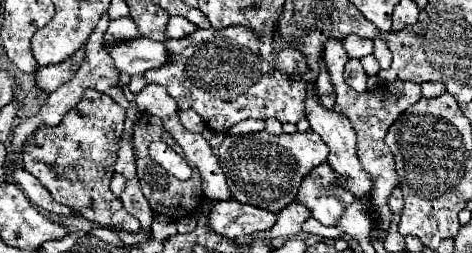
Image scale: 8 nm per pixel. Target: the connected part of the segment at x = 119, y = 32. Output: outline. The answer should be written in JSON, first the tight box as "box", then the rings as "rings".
{"box":[104,17,142,45],"rings":[[[120,17],[120,19],[112,19],[106,33],[104,33],[104,43],[106,45],[114,45],[114,41],[132,41],[142,37],[138,33],[138,27],[134,27],[132,17]]]}

